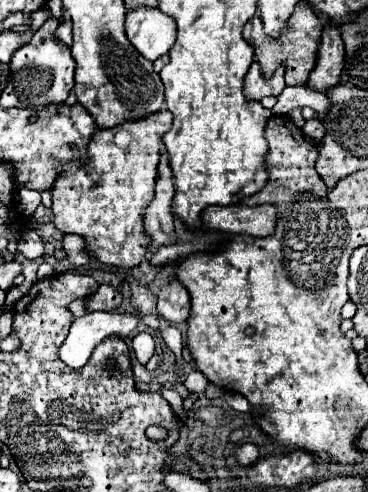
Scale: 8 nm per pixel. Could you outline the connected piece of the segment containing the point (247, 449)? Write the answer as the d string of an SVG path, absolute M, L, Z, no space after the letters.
M244 444L244 446L240 446L238 458L240 458L240 462L244 466L252 466L258 460L258 448L252 446L252 444Z

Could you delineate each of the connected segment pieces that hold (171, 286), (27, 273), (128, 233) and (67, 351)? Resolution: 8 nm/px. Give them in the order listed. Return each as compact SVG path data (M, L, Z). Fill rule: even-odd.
M168 282L158 294L158 312L164 320L180 324L190 316L190 294L180 282Z
M30 263L22 267L22 274L24 274L25 280L21 286L19 286L19 289L21 292L26 294L32 285L38 280L37 279L37 270L38 266L35 263Z
M158 112L144 120L134 120L110 130L96 130L90 142L90 162L86 166L78 166L76 162L64 164L64 174L56 180L52 190L52 214L54 224L62 234L78 234L86 242L86 252L94 256L98 262L116 268L136 268L146 256L150 238L144 234L144 210L154 196L154 180L156 168L160 160L162 136L172 126L172 114Z
M90 312L80 318L74 318L69 334L60 346L60 360L70 368L82 368L96 344L100 344L110 334L122 334L128 336L136 324L144 321L154 330L159 328L157 316L143 317L132 316L132 314L112 314L112 312Z

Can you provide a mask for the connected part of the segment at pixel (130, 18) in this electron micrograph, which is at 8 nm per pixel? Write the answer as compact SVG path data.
M136 8L126 14L126 36L150 62L168 54L176 40L176 22L158 8Z

